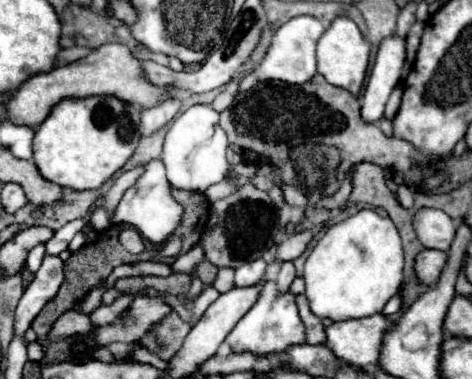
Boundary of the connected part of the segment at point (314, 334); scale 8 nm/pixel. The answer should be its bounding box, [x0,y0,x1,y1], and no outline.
[295,295,325,345]

